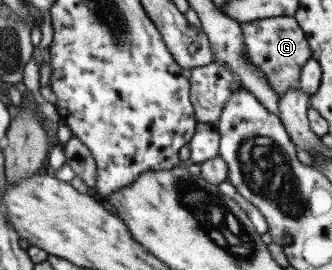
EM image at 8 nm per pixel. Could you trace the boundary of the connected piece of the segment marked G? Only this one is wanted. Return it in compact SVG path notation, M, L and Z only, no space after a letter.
M270 16L244 22L241 25L246 39L246 56L251 65L263 71L270 88L281 97L287 89L298 89L300 67L311 59L308 38L293 16Z

